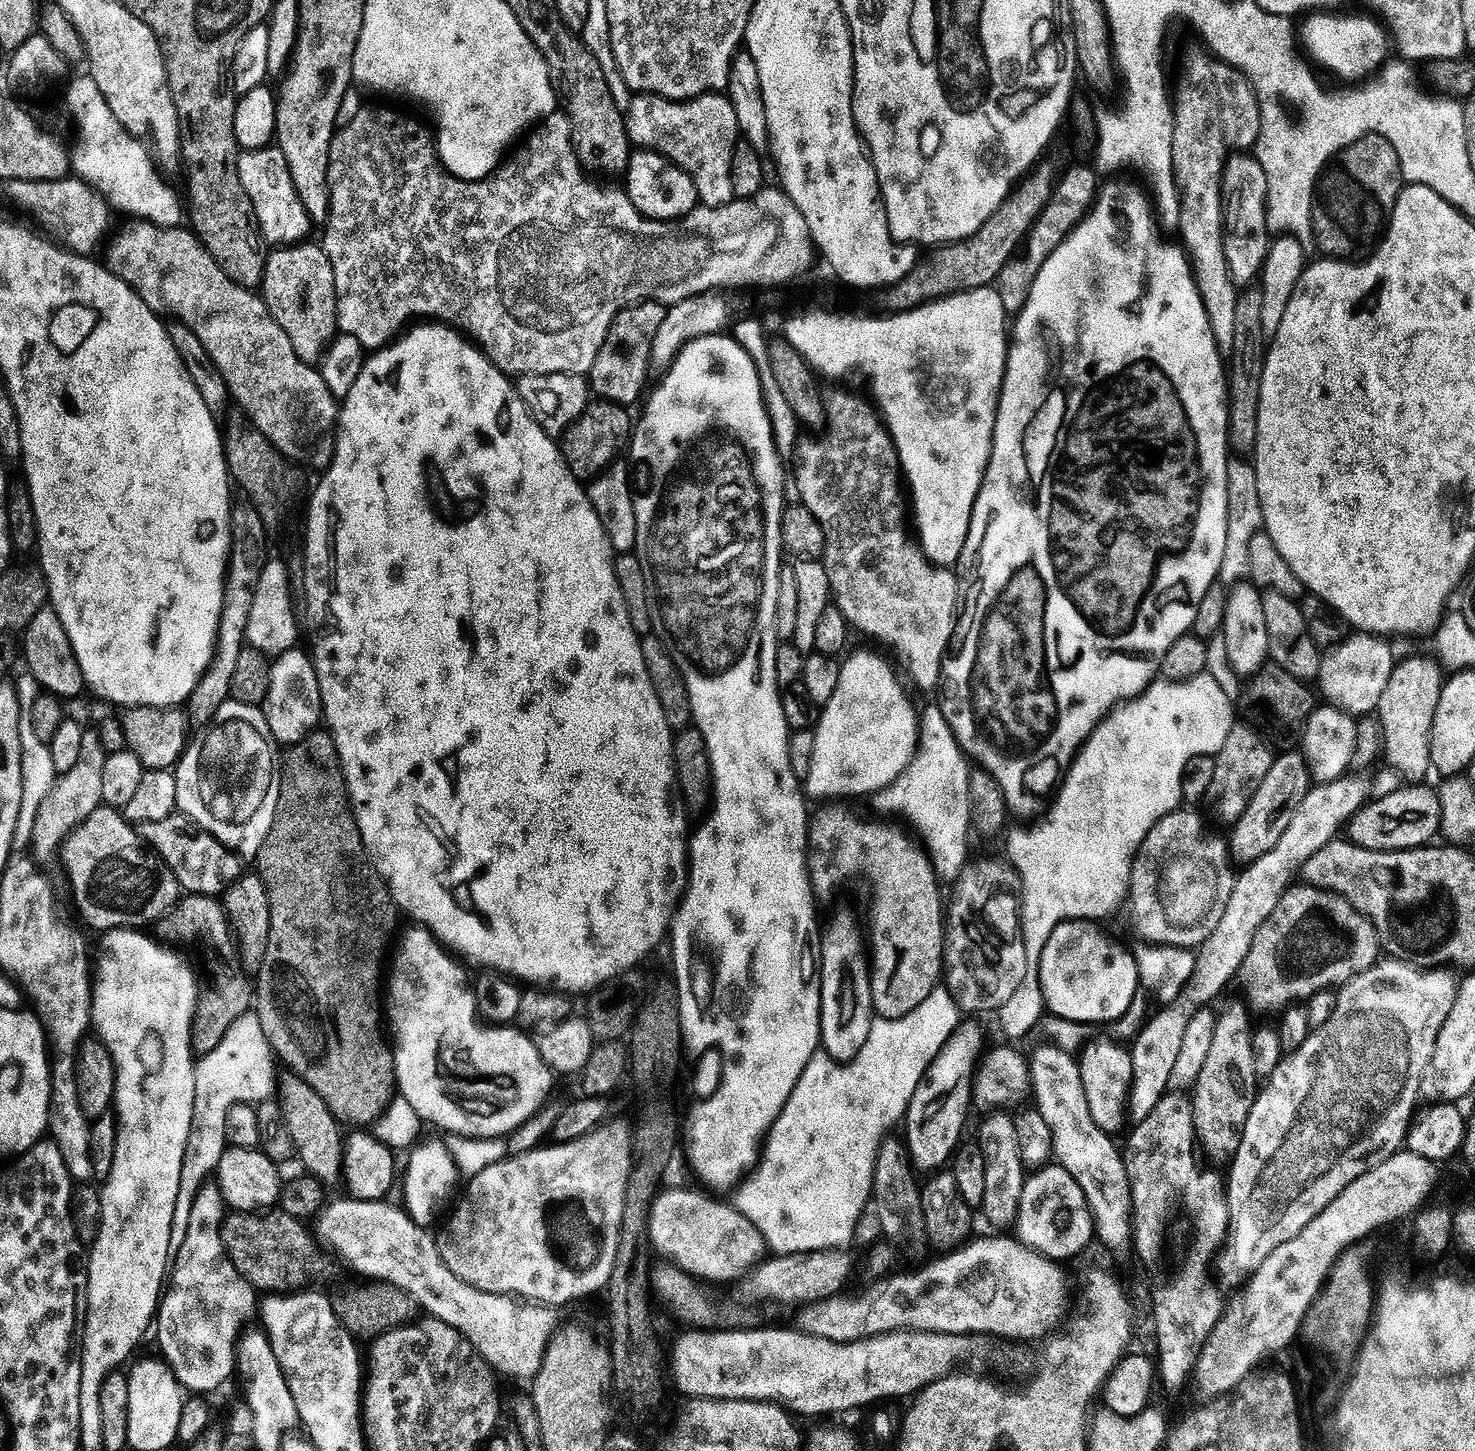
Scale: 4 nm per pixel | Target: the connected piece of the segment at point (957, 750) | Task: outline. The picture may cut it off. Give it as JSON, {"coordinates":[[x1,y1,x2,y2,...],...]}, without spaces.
{"coordinates":[[943,707,923,709,920,721,920,742,916,749,916,756,912,765,904,771,903,776,890,788,876,793,874,803,884,812,901,812,910,823,916,827,915,835,922,841,923,847,932,857,932,864,936,868,936,875,941,881,955,881,962,870,970,864,968,847,974,837,972,823,972,774,969,757,960,743,956,741,954,730,950,730,950,722,946,722]]}

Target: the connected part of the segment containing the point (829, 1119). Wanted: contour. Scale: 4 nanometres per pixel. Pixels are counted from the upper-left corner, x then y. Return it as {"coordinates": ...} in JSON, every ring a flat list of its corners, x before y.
{"coordinates":[[938,986,930,995,926,1002,915,1008,908,1016,901,1019,886,1019,877,1017,871,1026,870,1036,866,1040,866,1045,859,1051,855,1058,848,1064,840,1065,837,1061,830,1058,828,1052,824,1049,817,1049,814,1058,807,1064,807,1068,802,1074,799,1086,794,1090,790,1102,784,1107,784,1112,778,1118,778,1122,768,1133,766,1138,761,1138,756,1145,756,1158,759,1163,756,1165,756,1171,739,1185,735,1193,736,1201,734,1207,741,1212,752,1225,764,1235,765,1245,769,1249,773,1248,776,1256,806,1256,809,1254,821,1254,833,1250,844,1250,851,1245,855,1238,856,1224,860,1218,865,1215,865,1209,872,1198,873,1184,875,1182,875,1168,877,1153,886,1137,888,1130,892,1129,905,1119,908,1108,915,1098,918,1088,925,1082,929,1070,933,1063,945,1048,947,1042,951,1040,961,1027,962,1011,958,1007,958,1001,951,992,944,986]]}

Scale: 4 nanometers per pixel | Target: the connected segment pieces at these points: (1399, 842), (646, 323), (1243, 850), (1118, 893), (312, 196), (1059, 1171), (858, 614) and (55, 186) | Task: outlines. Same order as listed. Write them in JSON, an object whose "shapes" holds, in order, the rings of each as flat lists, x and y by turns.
{"shapes":[[[1404,786,1381,800,1373,799,1347,825,1349,841,1366,850,1380,852,1408,851,1431,845,1441,835,1440,797,1428,786]],[[641,302,627,308,612,324,612,330,608,333,608,341,600,351,598,367,591,373,590,384,595,395,600,398,611,398,616,402,628,402,624,400,636,400,640,396,639,388,650,377,650,365,652,362,651,350,656,341,656,335,662,330,662,322,670,312,665,305,655,302]],[[1301,751,1288,752,1273,761,1270,773,1259,784,1258,790,1248,803,1242,819,1233,827,1232,836,1229,835,1229,851,1234,856,1237,865,1250,864,1266,854,1275,853,1282,834,1286,832,1290,822,1288,811,1294,810,1305,800,1306,794,1312,787,1311,772,1308,761]],[[1149,688,1142,696,1129,700,1123,706,1117,707,1107,718,1096,725,1091,736,1088,737,1083,748,1080,749,1075,760,1072,761,1058,788,1058,795,1055,797,1056,805,1048,812,1048,817,1041,824,1036,824,1027,832,1024,828,1013,827,1007,833,1008,856,1007,859,1021,876,1022,891,1022,915,1020,924,1025,930,1026,954,1028,955,1029,969,1036,970,1040,967,1042,950,1050,938,1050,934,1060,924,1067,924,1070,920,1086,920,1089,922,1104,922,1107,916,1112,916,1120,907,1125,907,1130,896,1130,885,1132,883,1132,871,1134,861,1137,859,1136,851,1141,851,1147,845,1148,835,1154,826,1167,819,1169,815,1177,811,1176,807,1168,800,1156,800,1156,746,1154,746,1154,689]],[[294,56,288,74,284,96,282,92,286,120,288,116,288,137,282,143,282,149,288,160,290,174,293,175,294,186,307,211,317,225,324,226,332,212,332,190,328,178,332,144,336,141,338,125,341,123,340,111,344,108,348,87,354,84,352,60,300,60]],[[1059,1166,1045,1167,1035,1174,1037,1176,1027,1177,1014,1227,1015,1238,1047,1260,1065,1262,1082,1255,1098,1236,1096,1219,1088,1208,1086,1194,1082,1194,1082,1186,1078,1186,1068,1171]],[[832,390,825,393,824,411,825,411,825,438,824,440,804,440,798,446,796,454,798,462,796,464,796,486,800,494,801,503,812,514,816,521,823,526,825,535,825,553,822,557,824,568,828,570,828,581,830,583,830,592,834,606,842,614,847,625,852,629,858,630,878,641,894,648,902,654,907,662,910,674,915,684,924,692,932,692,939,689,943,679,943,670,946,666,946,659,949,655,948,648,956,632,958,624,958,586,954,579,944,576,932,562,928,560,923,549,917,543,908,542,908,536,904,530,904,516,902,514,902,478,900,475,899,456,896,452,896,445,889,435,883,419,877,412,877,409,868,401,868,403,856,396,852,396,842,390]],[[69,178,54,182,13,180,7,188,9,198,22,211,29,212,37,220,35,223,68,251,89,258,95,257,97,255,95,252,105,251,110,240,108,231,112,228,114,208,104,199,104,195,98,189,92,188,84,179]]]}

